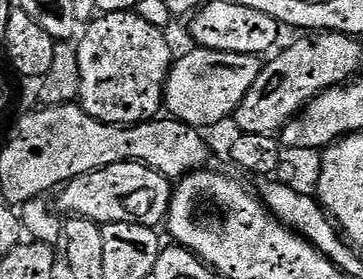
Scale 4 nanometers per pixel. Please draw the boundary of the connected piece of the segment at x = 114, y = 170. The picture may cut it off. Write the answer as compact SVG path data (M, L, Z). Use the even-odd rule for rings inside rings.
M110 164L95 172L90 172L88 176L75 177L58 193L64 210L71 212L67 214L75 214L81 210L82 215L89 220L94 220L100 226L140 223L143 217L139 216L145 215L147 208L156 208L160 214L166 213L169 208L166 195L163 197L151 192L147 196L146 174L148 173L143 170L139 170L139 173L127 172L127 170L129 170L127 164Z

